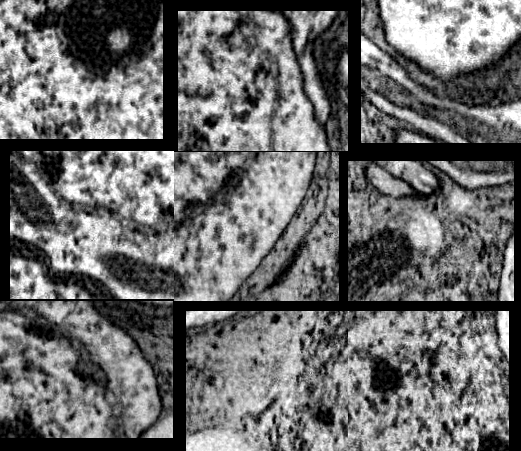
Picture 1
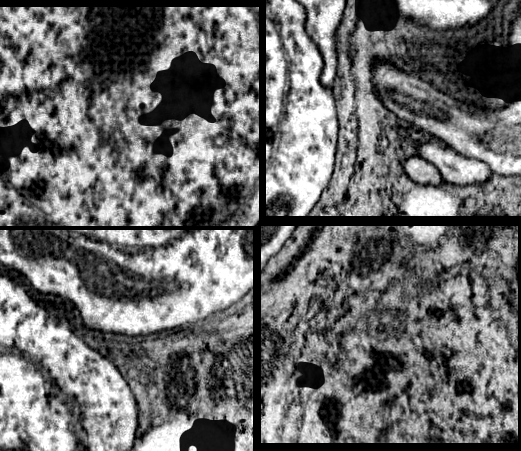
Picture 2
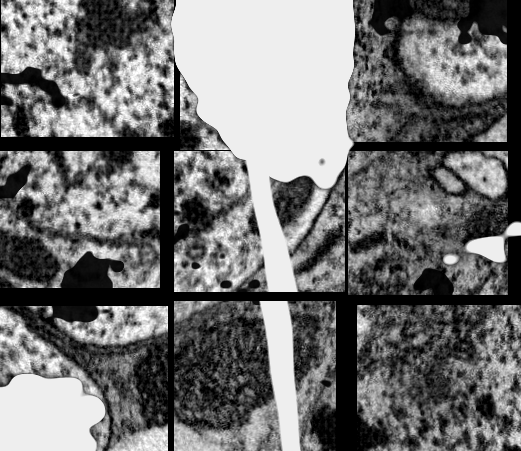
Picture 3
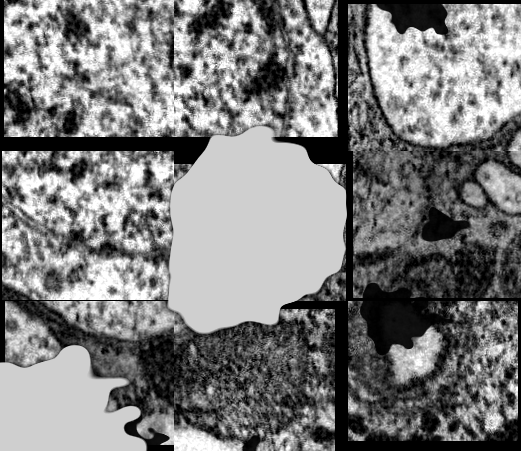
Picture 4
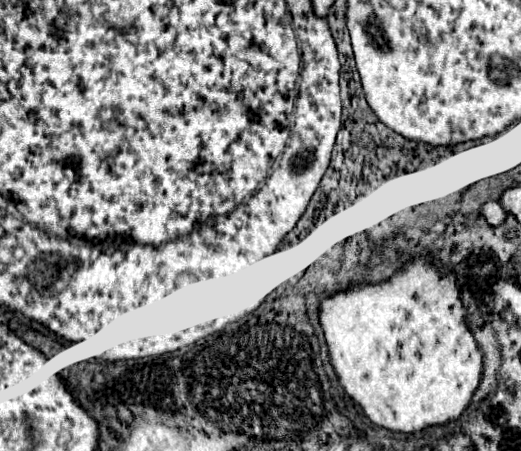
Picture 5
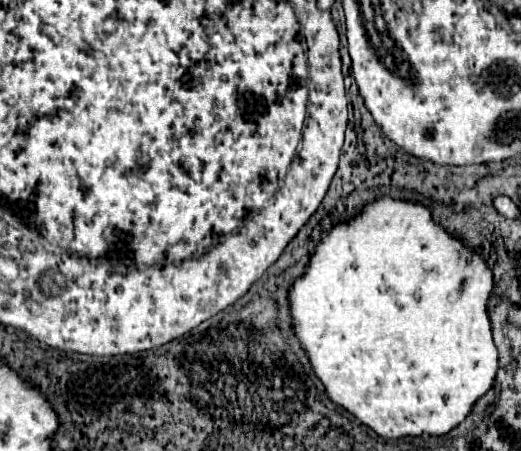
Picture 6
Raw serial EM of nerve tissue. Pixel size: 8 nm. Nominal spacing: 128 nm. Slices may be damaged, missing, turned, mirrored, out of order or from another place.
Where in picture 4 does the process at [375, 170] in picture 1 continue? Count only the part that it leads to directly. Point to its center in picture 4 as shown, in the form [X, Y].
[472, 196]

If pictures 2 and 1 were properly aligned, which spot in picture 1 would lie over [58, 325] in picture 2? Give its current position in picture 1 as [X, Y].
[65, 307]

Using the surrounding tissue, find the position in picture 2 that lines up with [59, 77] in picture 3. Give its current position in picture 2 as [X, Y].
[69, 95]

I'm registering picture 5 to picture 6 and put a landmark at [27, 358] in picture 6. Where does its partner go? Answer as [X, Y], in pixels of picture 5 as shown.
[24, 353]

